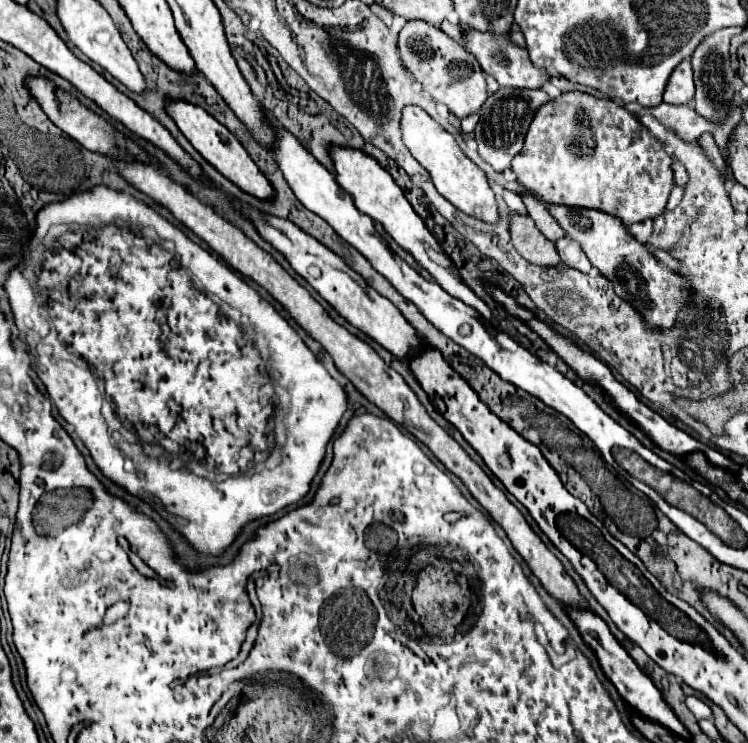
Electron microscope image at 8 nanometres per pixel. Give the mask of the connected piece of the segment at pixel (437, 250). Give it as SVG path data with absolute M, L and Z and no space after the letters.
M330 145L330 159L334 163L334 175L338 185L348 191L354 199L354 205L366 213L368 217L372 217L374 221L382 223L384 229L388 231L388 235L406 251L410 251L414 255L414 259L434 277L436 283L440 283L450 295L462 299L464 303L468 303L470 307L474 307L484 319L490 319L492 325L496 325L490 309L486 307L486 303L482 299L478 299L460 279L456 267L452 265L452 261L448 259L448 255L444 255L440 243L434 239L434 235L426 229L424 221L414 213L412 205L406 201L402 189L394 183L394 179L390 177L390 173L386 169L380 167L380 163L370 157L368 153L360 151L360 149L352 149L352 147L334 147Z

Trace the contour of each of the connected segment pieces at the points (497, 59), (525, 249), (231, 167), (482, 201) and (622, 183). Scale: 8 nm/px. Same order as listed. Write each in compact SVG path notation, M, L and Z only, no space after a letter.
M462 27L464 31L464 49L476 57L482 71L492 75L500 87L518 87L518 89L540 89L548 79L548 71L542 71L530 63L526 47L518 47L510 35L490 35L484 31L474 31L474 27Z
M512 213L512 223L510 223L510 233L512 233L512 243L516 251L530 263L540 265L540 267L556 267L560 265L558 251L552 241L548 241L538 227L534 225L532 219L520 217L518 213Z
M174 101L168 105L168 113L174 117L176 125L180 127L180 131L184 133L184 137L194 145L194 149L212 165L216 167L228 181L232 181L234 185L238 185L244 193L258 197L262 201L270 201L270 197L274 197L274 187L270 187L270 181L262 175L262 171L256 167L256 163L250 159L250 155L246 153L246 149L242 147L242 143L224 127L220 125L212 115L208 115L202 107L184 103L184 101Z
M404 107L402 137L404 137L404 143L410 149L410 153L430 173L432 183L442 193L442 197L446 197L456 209L460 209L462 213L466 213L478 221L486 221L492 225L500 221L498 203L494 199L494 193L488 185L484 171L460 151L454 137L448 131L444 131L424 109Z
M582 91L562 93L534 113L524 139L524 149L512 159L512 171L526 191L546 203L598 209L622 219L626 227L662 215L674 187L672 157L664 151L662 143L648 131L648 127L612 99L598 99Z

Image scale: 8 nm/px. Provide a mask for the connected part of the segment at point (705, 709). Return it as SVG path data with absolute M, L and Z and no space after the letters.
M686 697L686 705L696 715L696 719L712 719L712 711L710 711L710 707L702 699Z

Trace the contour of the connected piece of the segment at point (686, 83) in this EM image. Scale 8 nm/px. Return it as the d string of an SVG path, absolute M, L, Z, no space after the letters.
M682 61L674 75L670 75L670 83L664 91L664 101L672 105L688 105L694 97L694 81L692 81L692 67L688 61Z

